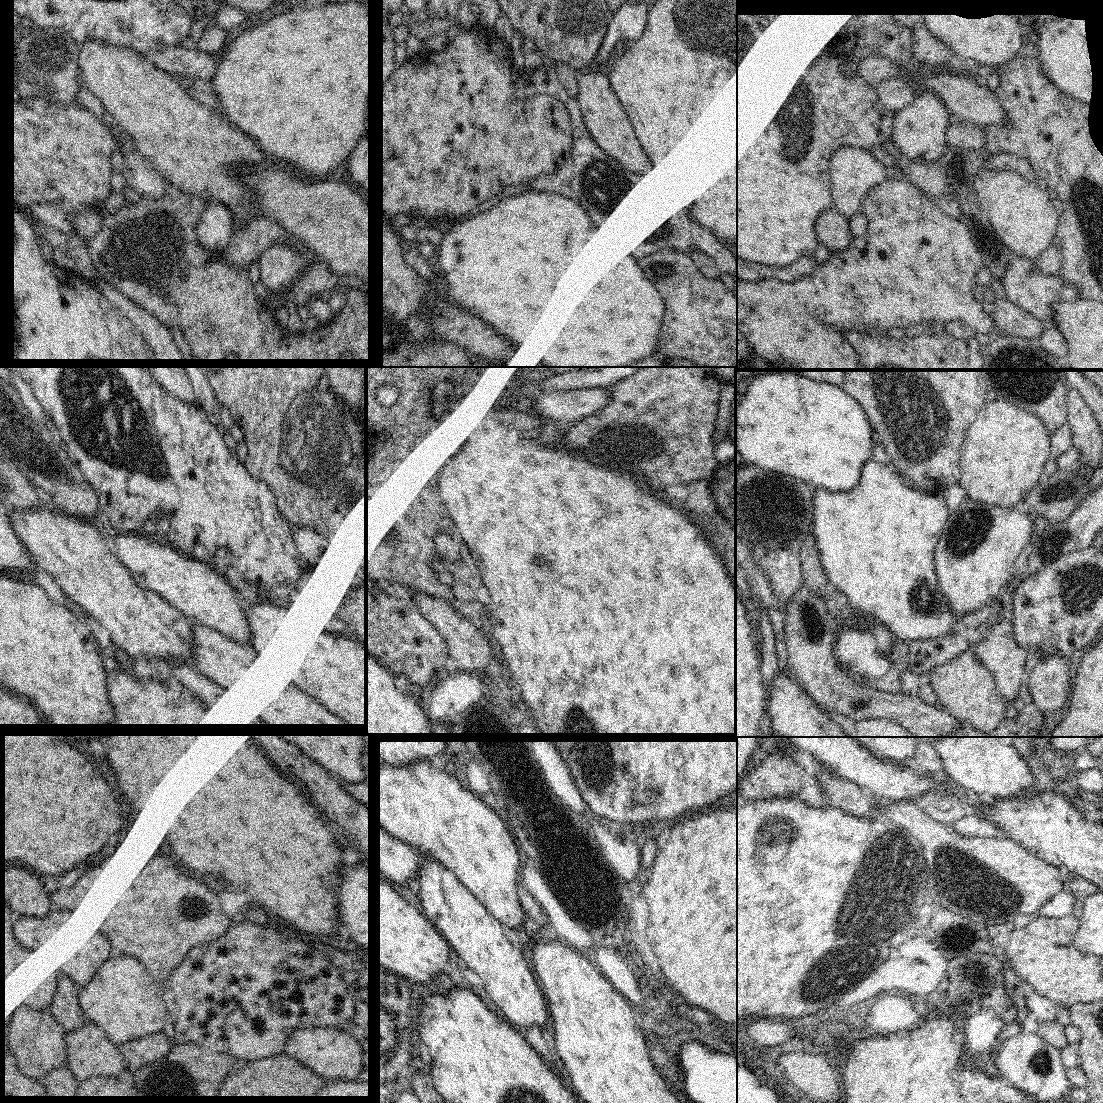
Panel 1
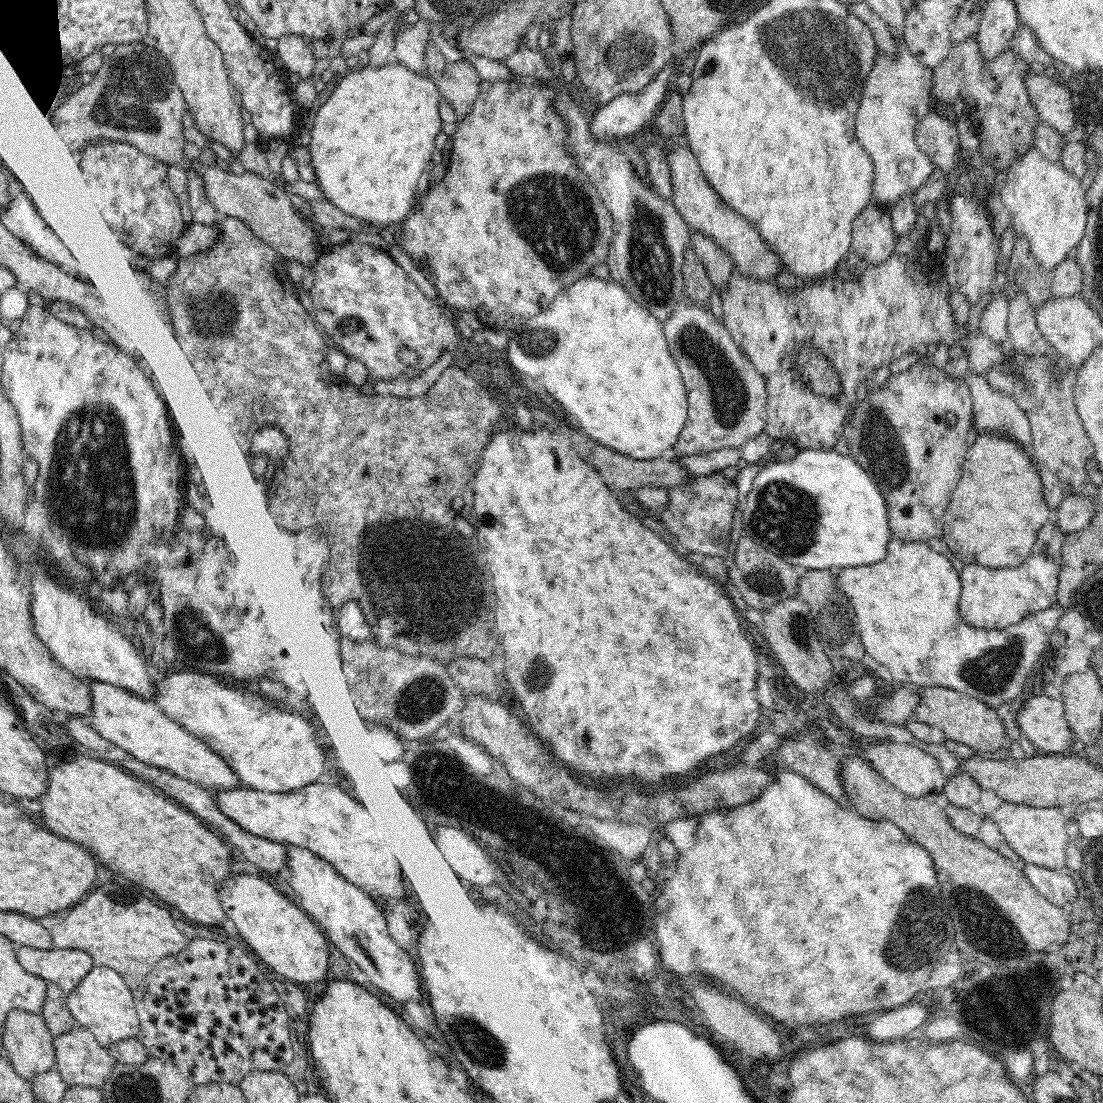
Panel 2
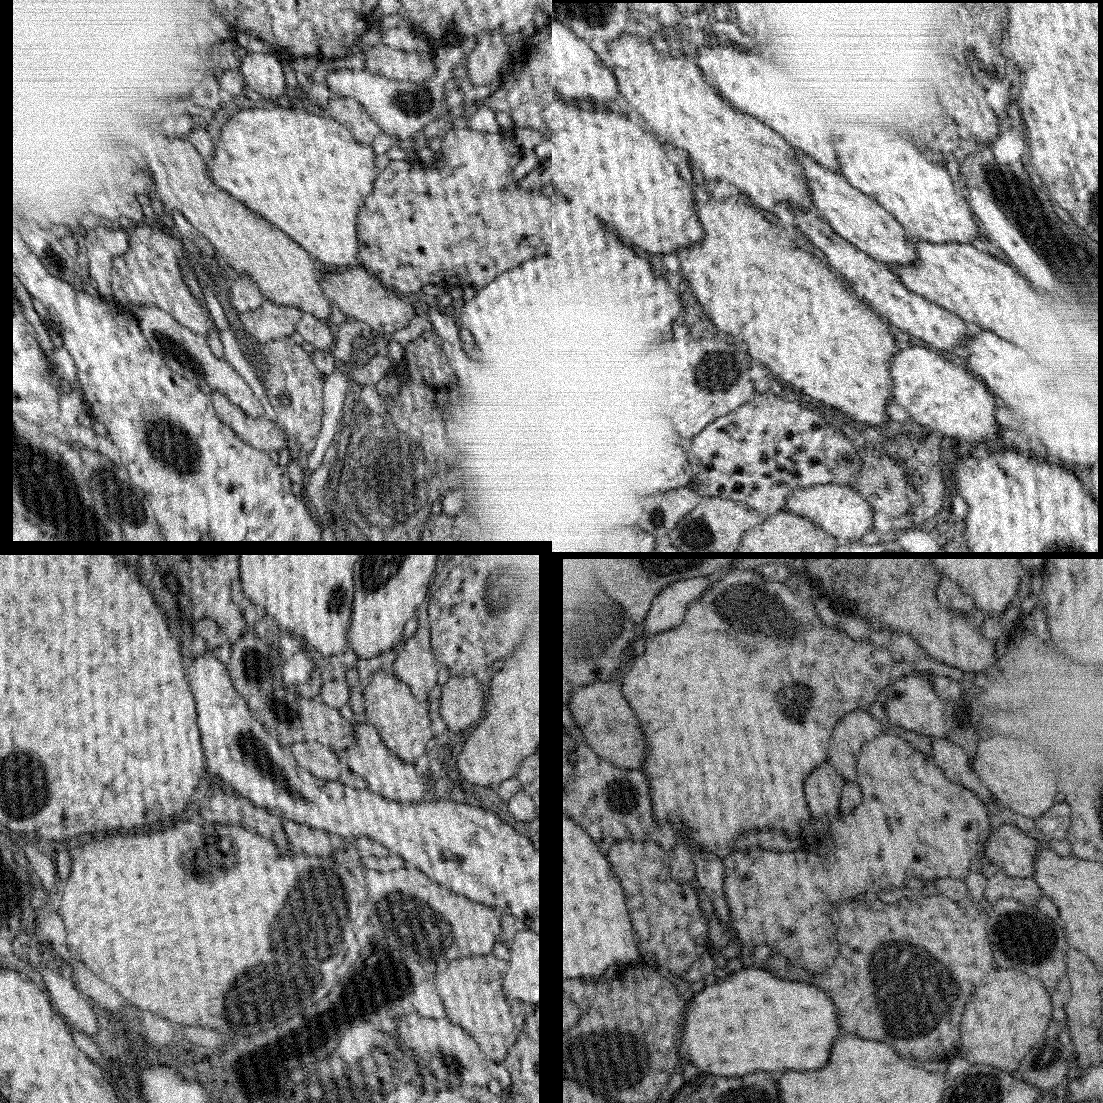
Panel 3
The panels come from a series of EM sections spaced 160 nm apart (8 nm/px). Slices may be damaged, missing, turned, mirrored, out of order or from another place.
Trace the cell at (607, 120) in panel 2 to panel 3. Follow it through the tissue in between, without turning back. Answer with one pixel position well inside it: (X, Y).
(668, 610)

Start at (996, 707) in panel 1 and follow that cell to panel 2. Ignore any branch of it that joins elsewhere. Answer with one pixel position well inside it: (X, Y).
(962, 719)

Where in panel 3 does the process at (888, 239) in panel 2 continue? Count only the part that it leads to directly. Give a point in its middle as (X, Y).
(823, 789)

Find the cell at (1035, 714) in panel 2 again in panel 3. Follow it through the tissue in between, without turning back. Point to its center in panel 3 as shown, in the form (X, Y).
(415, 663)

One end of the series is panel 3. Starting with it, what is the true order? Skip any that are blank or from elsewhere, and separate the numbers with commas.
3, 1, 2

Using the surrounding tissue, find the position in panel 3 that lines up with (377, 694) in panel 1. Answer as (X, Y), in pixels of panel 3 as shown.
(904, 171)

